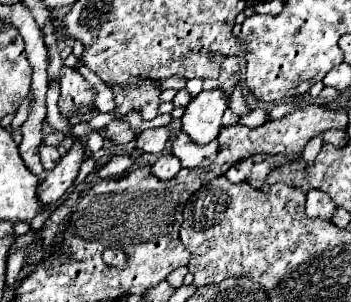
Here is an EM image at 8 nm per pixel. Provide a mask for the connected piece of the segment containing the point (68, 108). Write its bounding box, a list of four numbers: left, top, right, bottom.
[58,66,94,118]

